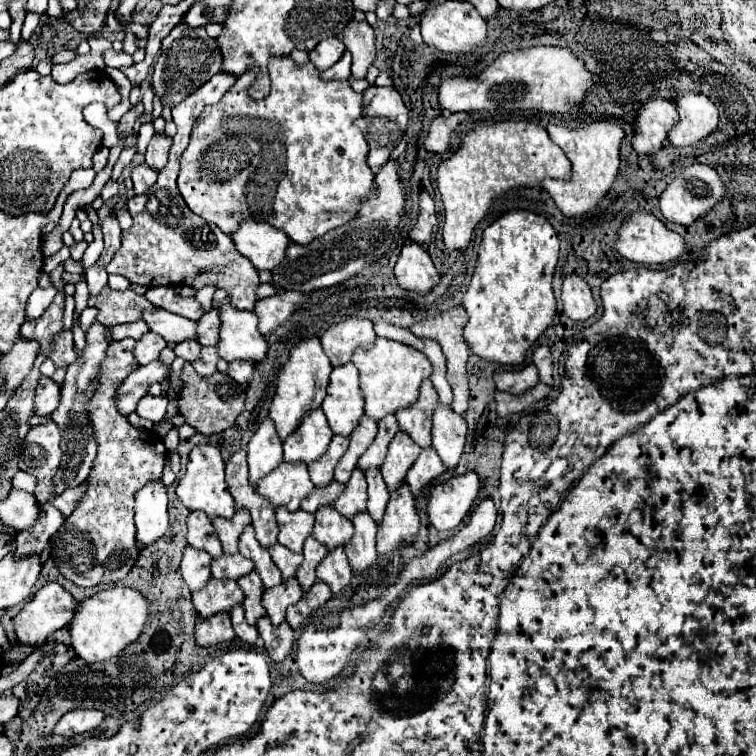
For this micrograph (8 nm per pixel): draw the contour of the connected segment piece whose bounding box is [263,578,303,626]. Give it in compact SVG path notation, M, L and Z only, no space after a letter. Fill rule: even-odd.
M295 578L279 584L277 588L265 590L263 592L263 606L271 618L271 624L279 626L285 620L287 606L297 604L301 600L301 596L303 596L303 592L301 592L301 586Z

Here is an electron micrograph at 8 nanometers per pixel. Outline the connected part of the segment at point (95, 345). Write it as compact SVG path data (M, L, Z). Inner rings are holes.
M93 322L93 326L87 330L87 348L83 350L83 354L77 358L77 362L73 362L73 366L67 368L67 376L65 382L61 386L61 402L57 406L57 410L51 414L53 422L61 428L61 450L63 450L63 460L61 460L61 470L57 472L55 484L57 484L57 492L71 488L79 482L83 482L89 472L91 472L91 464L95 460L97 454L97 442L95 442L95 434L93 434L93 424L87 418L87 406L93 398L95 388L99 388L99 380L101 378L101 362L105 358L107 352L107 336L105 336L107 328L103 324Z

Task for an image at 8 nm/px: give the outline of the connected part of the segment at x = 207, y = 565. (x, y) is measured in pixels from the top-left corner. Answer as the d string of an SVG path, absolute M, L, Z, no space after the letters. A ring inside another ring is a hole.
M185 548L183 560L181 560L181 576L187 582L189 590L201 590L211 580L211 556L207 552L197 552L195 548Z

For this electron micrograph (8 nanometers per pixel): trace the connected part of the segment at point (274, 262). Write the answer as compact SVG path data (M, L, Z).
M247 220L241 228L231 234L237 250L247 256L257 270L273 270L285 260L285 252L291 244L289 236L279 228L265 222Z

